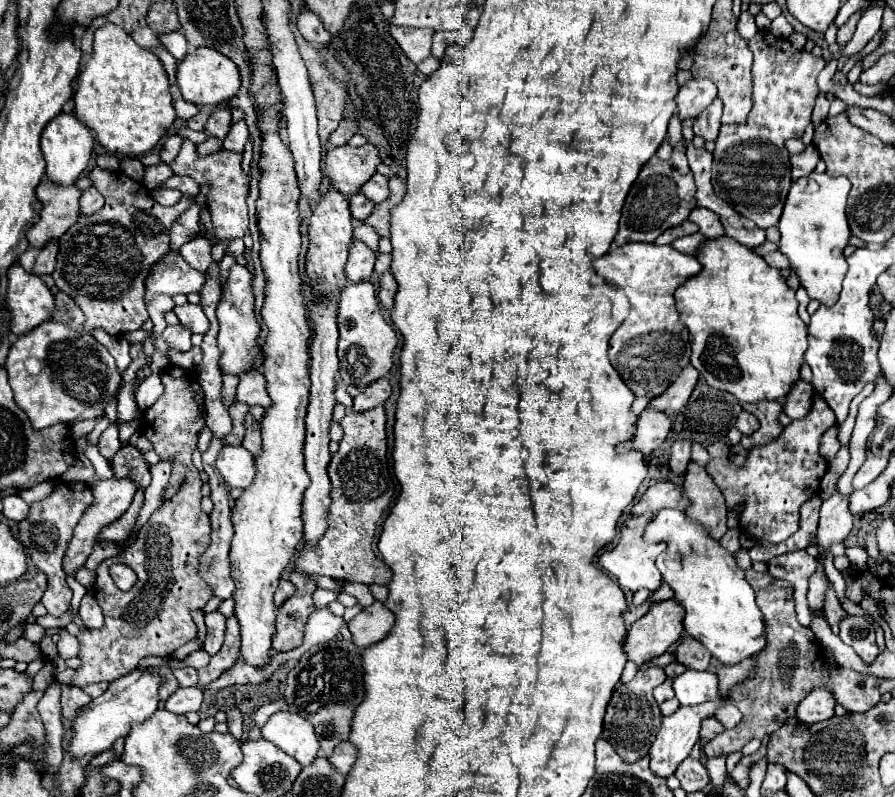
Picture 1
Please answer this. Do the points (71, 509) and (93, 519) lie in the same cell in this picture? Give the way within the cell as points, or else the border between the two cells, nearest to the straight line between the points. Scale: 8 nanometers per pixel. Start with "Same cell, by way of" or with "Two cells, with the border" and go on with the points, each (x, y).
Two cells, with the border (66, 550), (68, 549), (69, 539), (72, 537), (73, 529), (77, 526), (77, 521), (80, 521), (84, 512), (92, 505), (94, 495), (90, 484)

